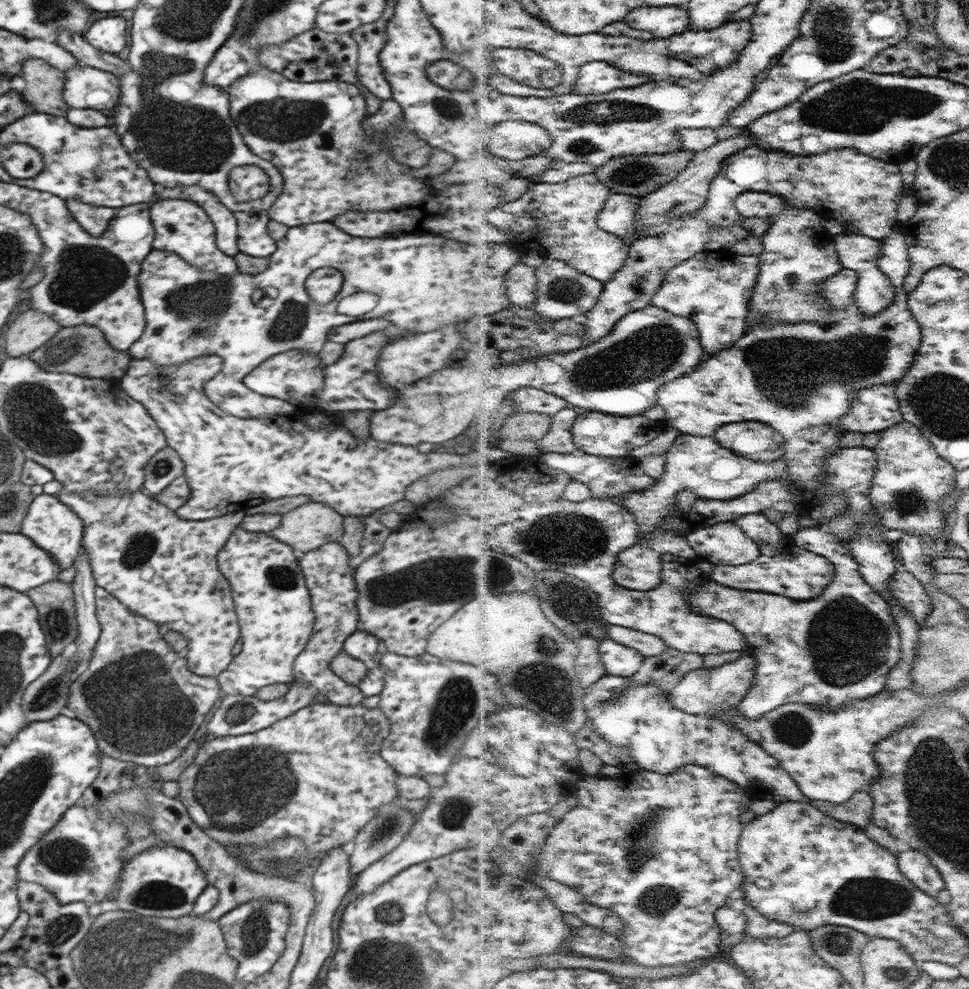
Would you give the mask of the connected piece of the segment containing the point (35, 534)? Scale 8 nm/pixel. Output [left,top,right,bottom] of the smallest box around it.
[21,493,85,570]

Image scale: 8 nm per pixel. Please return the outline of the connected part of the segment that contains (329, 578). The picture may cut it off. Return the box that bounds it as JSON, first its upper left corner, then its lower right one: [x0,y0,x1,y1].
[295,540,365,706]

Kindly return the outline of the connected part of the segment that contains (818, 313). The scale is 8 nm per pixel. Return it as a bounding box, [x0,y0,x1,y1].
[736,192,845,326]

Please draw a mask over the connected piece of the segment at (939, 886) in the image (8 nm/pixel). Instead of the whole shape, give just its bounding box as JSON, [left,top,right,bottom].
[899,849,946,896]

